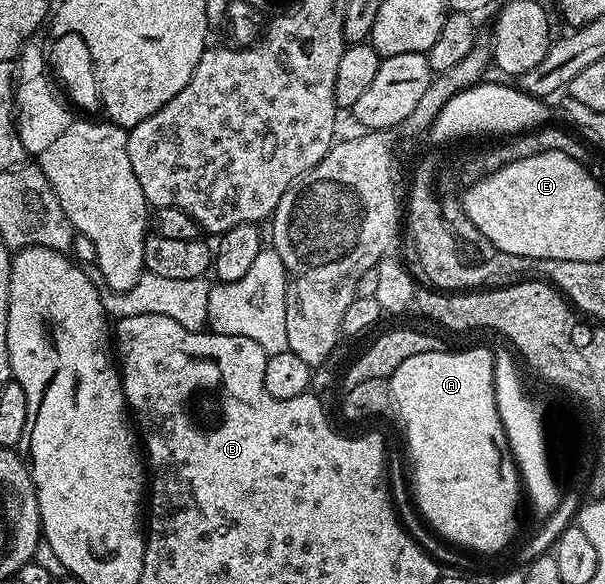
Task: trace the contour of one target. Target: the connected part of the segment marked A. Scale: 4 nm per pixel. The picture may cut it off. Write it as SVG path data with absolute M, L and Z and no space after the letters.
M475 346L456 354L431 351L413 355L393 372L389 381L391 401L394 409L399 409L399 418L407 433L407 450L415 469L415 502L424 520L441 537L467 550L495 554L505 549L515 534L515 509L519 506L519 496L521 500L521 479L498 416L492 351Z

